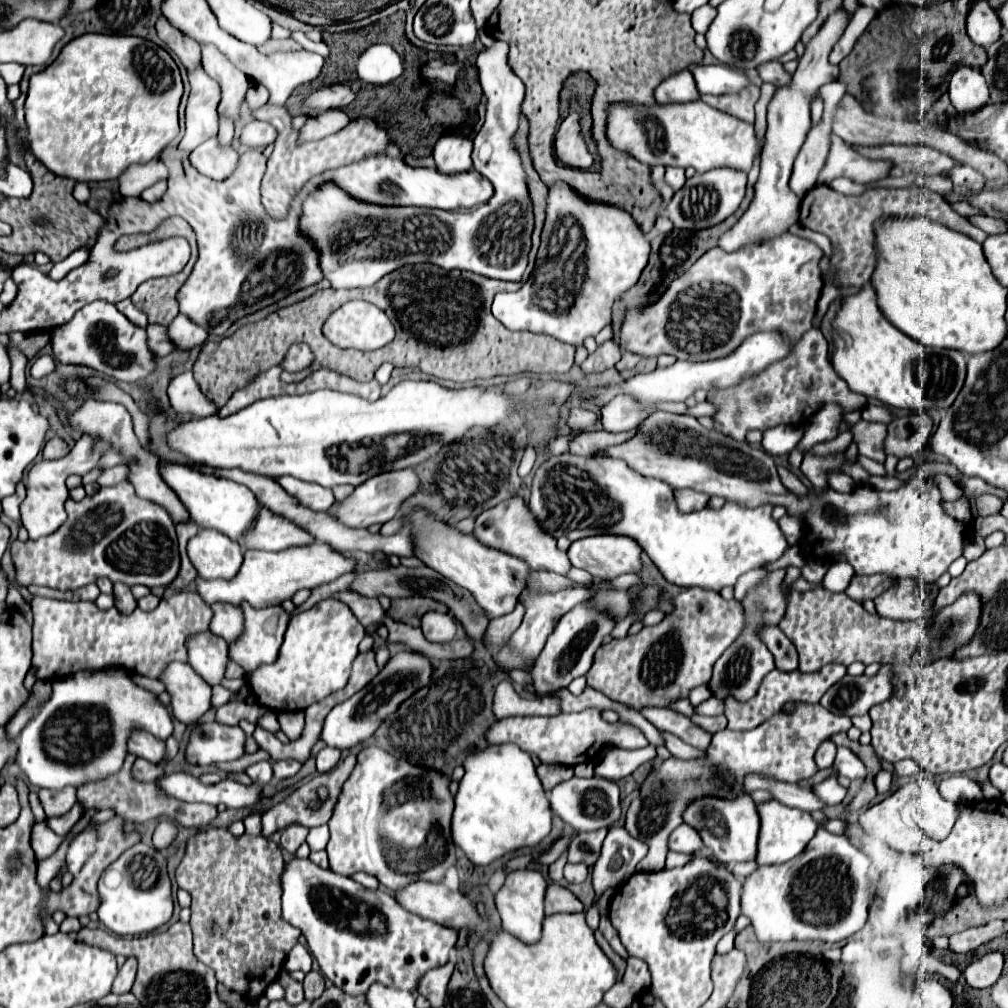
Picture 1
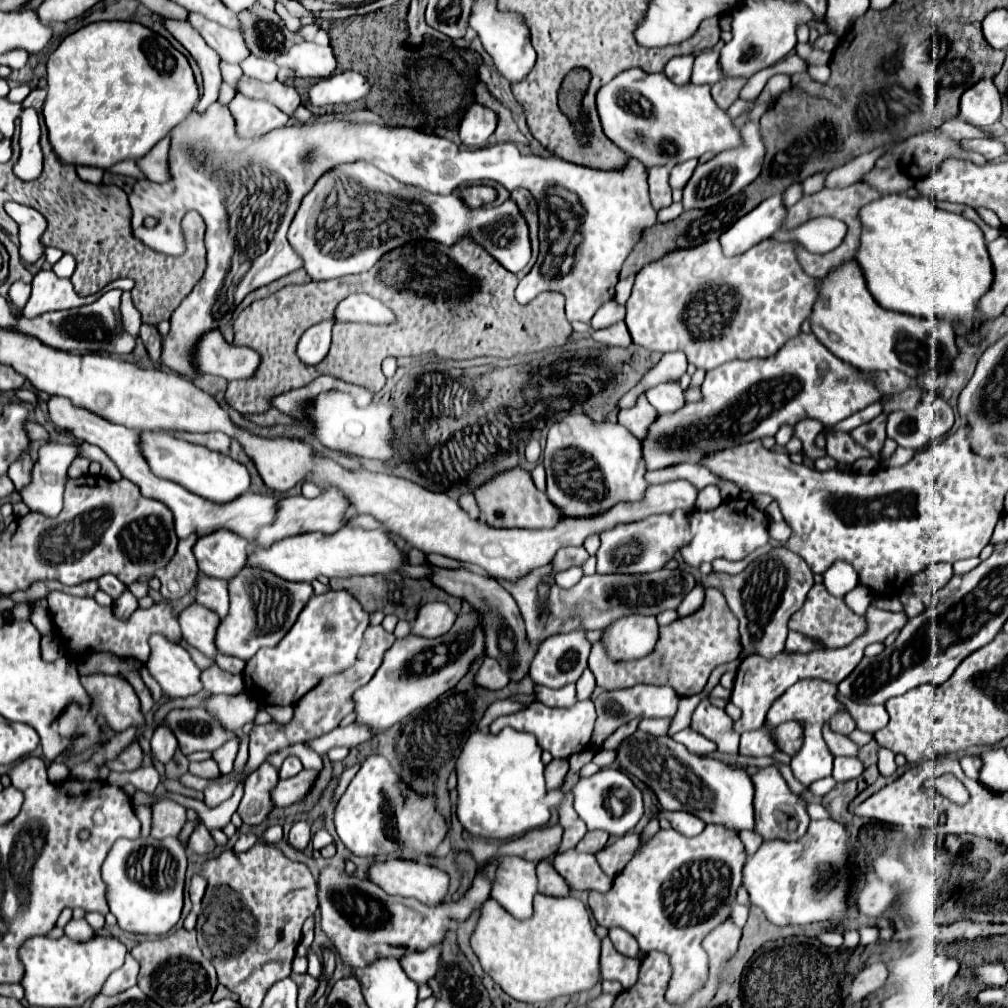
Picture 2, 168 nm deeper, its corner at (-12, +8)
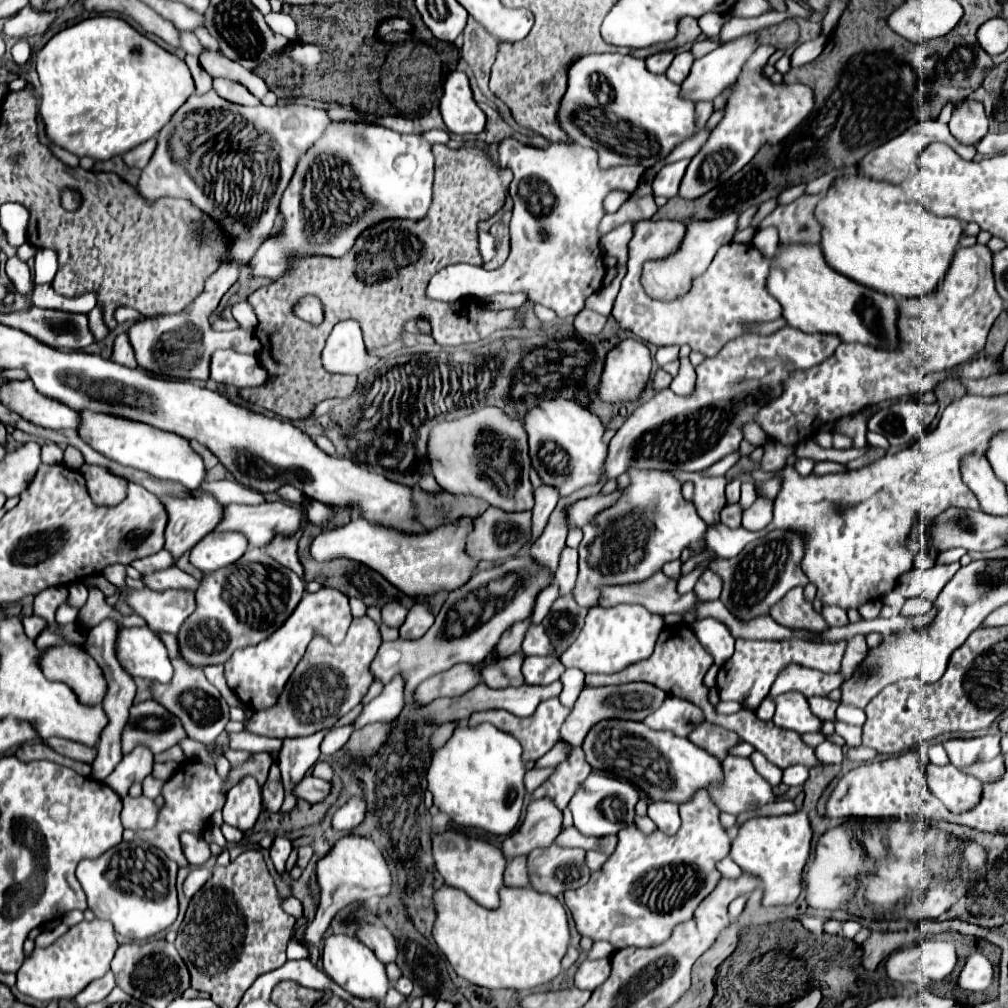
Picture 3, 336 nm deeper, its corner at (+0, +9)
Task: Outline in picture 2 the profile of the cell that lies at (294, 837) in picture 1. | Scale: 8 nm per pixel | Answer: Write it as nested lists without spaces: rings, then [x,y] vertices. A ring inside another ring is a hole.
[[[297,822],[289,830],[289,846],[303,852],[311,842],[311,826],[307,822]]]

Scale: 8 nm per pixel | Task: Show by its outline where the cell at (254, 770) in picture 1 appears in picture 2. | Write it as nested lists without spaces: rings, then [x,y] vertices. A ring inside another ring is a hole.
[[[261,764],[249,778],[245,786],[245,796],[237,808],[243,824],[257,826],[275,808],[271,800],[271,790],[279,782],[279,772],[271,764]]]

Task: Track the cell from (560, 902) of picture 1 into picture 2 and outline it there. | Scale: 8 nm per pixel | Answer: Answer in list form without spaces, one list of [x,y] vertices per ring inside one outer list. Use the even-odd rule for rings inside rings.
[[[541,860],[535,870],[537,870],[537,890],[541,894],[547,894],[547,896],[567,896],[569,894],[569,886],[563,882],[563,878],[559,878],[555,868],[547,860]]]

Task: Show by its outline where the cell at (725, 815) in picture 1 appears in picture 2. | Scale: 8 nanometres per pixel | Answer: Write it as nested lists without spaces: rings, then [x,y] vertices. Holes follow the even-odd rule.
[[[635,730],[629,738],[625,738],[617,746],[617,764],[645,782],[655,796],[659,798],[659,804],[663,810],[683,810],[689,814],[695,814],[703,822],[713,822],[713,824],[725,824],[727,828],[735,830],[753,830],[753,784],[751,778],[745,774],[743,768],[733,768],[721,760],[709,758],[709,756],[699,756],[689,752],[683,744],[671,740],[669,736],[653,736],[643,730]]]

